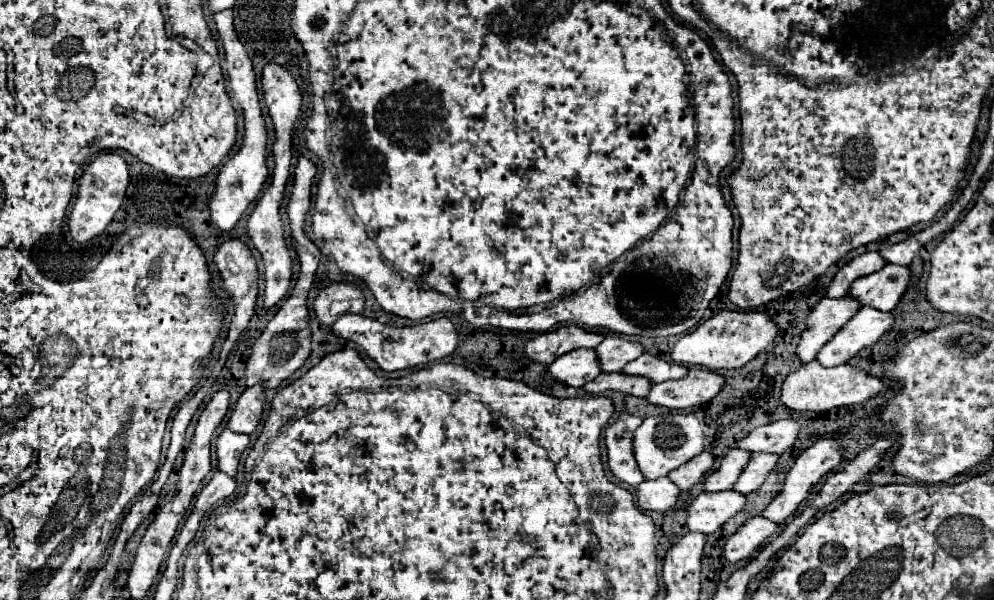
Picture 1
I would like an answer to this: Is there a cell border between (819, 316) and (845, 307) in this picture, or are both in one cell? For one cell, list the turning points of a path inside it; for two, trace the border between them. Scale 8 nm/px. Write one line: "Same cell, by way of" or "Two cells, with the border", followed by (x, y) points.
Same cell, by way of (830, 303)

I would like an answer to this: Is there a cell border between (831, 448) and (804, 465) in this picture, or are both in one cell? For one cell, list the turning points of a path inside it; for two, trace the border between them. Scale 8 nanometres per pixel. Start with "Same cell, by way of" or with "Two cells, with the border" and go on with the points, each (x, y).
Same cell, by way of (818, 458)

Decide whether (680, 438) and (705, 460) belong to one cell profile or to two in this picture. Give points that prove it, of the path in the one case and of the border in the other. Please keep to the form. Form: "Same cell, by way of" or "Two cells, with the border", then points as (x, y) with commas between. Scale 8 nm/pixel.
Two cells, with the border (668, 477), (669, 472), (675, 471), (675, 468), (679, 468), (679, 466), (686, 464), (689, 460), (694, 459), (695, 456), (705, 451)

